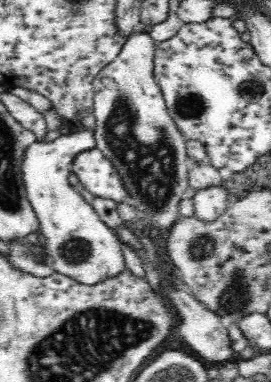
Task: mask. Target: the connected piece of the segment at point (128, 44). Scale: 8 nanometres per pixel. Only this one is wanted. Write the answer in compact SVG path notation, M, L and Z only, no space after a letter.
M135 28L126 35L118 54L94 75L93 132L95 148L100 149L117 168L129 190L130 201L134 201L137 211L145 215L139 227L150 225L153 229L167 230L180 215L179 202L189 186L188 168L191 162L187 155L187 139L169 115L165 98L154 78L156 44L149 33Z

